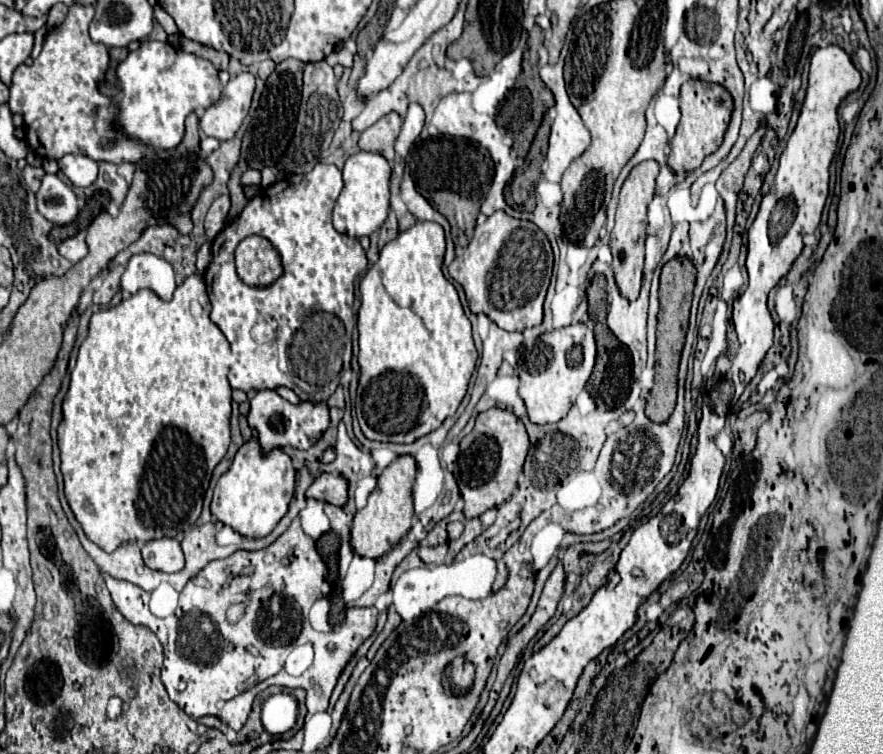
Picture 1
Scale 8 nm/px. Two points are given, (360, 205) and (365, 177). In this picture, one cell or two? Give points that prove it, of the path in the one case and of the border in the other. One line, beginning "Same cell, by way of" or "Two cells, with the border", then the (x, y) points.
Same cell, by way of (361, 191)

